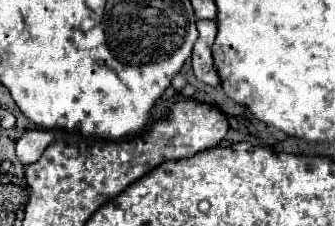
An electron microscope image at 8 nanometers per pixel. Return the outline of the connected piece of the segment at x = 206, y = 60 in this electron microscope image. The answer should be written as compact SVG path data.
M200 20L198 30L200 30L200 36L198 36L198 40L194 44L194 52L192 52L192 70L200 82L216 86L220 80L218 80L216 68L212 64L212 52L210 52L216 26L212 20Z

